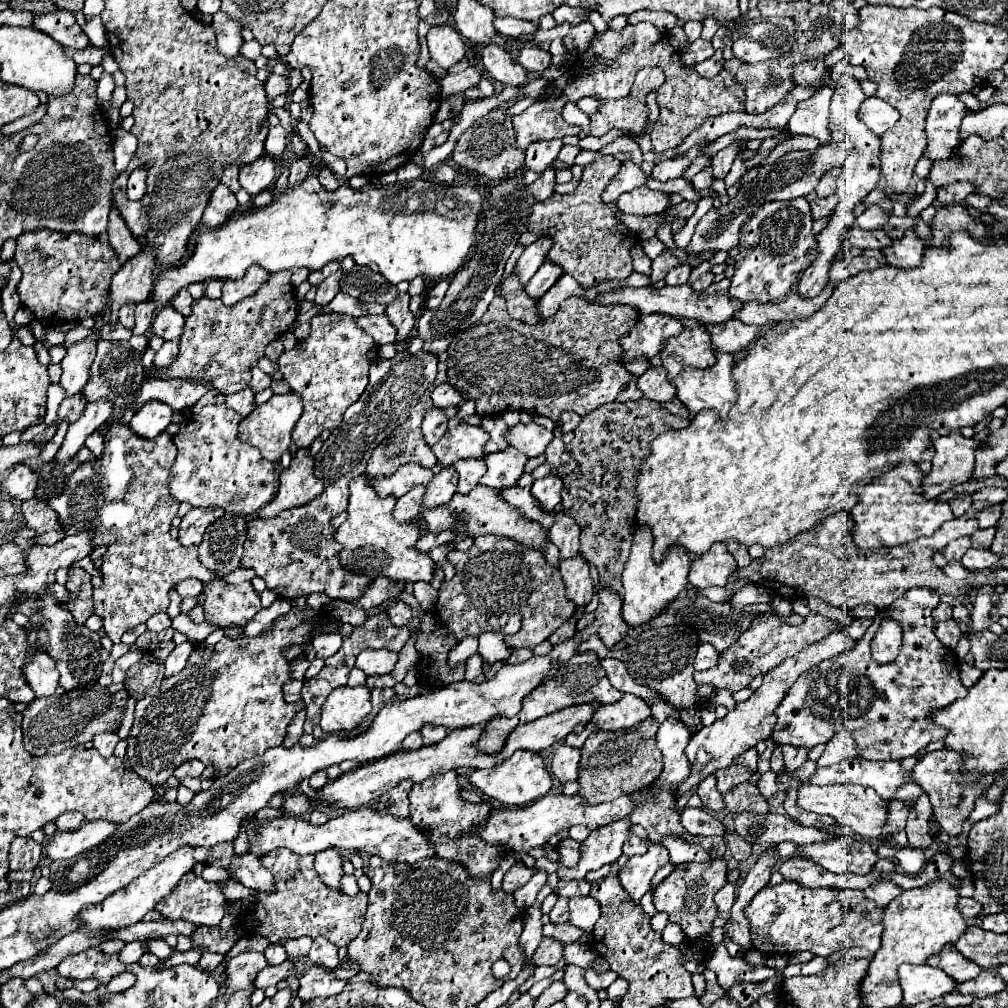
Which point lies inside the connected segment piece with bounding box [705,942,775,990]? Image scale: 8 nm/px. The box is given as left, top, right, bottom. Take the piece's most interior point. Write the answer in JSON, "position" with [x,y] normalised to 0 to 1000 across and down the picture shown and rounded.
{"position":[724,962]}

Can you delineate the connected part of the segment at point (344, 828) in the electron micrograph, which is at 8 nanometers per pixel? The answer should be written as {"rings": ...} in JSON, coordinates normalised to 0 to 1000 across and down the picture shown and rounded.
{"rings":[[[356,802],[356,804],[346,804],[336,808],[334,812],[328,812],[324,817],[320,819],[309,819],[305,813],[293,812],[293,810],[281,810],[281,812],[273,812],[269,815],[259,817],[257,827],[253,827],[253,817],[255,813],[249,812],[245,815],[245,827],[247,827],[247,835],[249,847],[261,849],[269,843],[275,841],[287,841],[293,847],[314,847],[318,843],[324,841],[338,841],[338,843],[352,843],[352,845],[362,845],[368,849],[378,849],[384,855],[414,855],[418,851],[430,849],[432,847],[432,839],[428,839],[428,831],[422,823],[416,823],[414,819],[408,817],[406,812],[392,812],[390,808],[382,808],[378,810],[374,804],[368,802]]]}

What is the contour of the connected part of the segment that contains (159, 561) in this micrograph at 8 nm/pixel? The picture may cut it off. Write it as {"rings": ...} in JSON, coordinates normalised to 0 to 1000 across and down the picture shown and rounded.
{"rings":[[[110,419],[104,431],[104,450],[90,462],[80,460],[66,476],[63,490],[53,492],[49,502],[59,510],[64,530],[94,524],[92,542],[104,542],[102,581],[94,583],[94,609],[102,615],[102,625],[112,637],[152,609],[168,603],[168,585],[180,575],[193,573],[201,579],[213,569],[195,556],[195,542],[184,544],[168,532],[170,516],[176,512],[178,498],[168,490],[168,464],[176,444],[166,429],[152,437],[142,437],[128,423]]]}

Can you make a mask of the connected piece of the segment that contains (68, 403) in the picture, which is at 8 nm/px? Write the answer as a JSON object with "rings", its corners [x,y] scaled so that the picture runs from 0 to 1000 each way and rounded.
{"rings":[[[82,389],[72,391],[72,393],[63,397],[63,401],[59,405],[59,415],[66,415],[72,421],[72,419],[78,417],[80,409],[84,407],[84,403],[86,403],[86,399],[82,399]]]}

